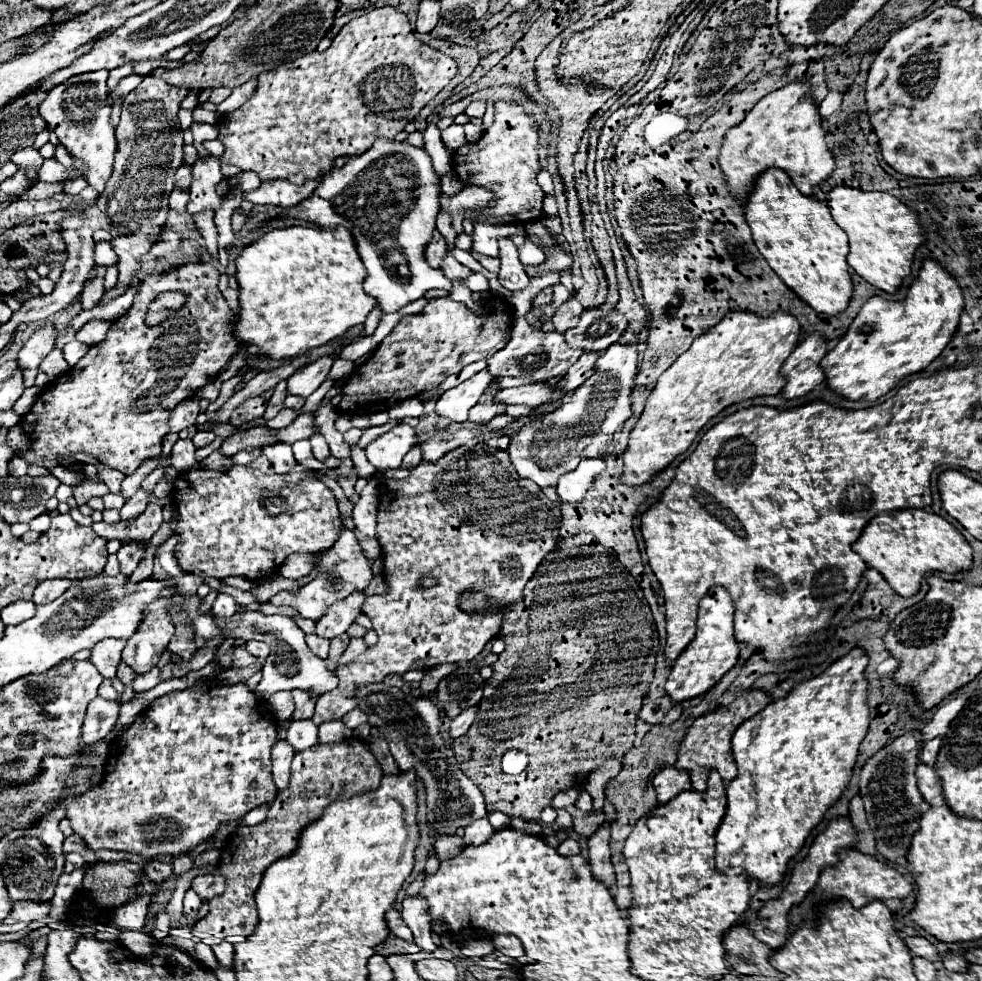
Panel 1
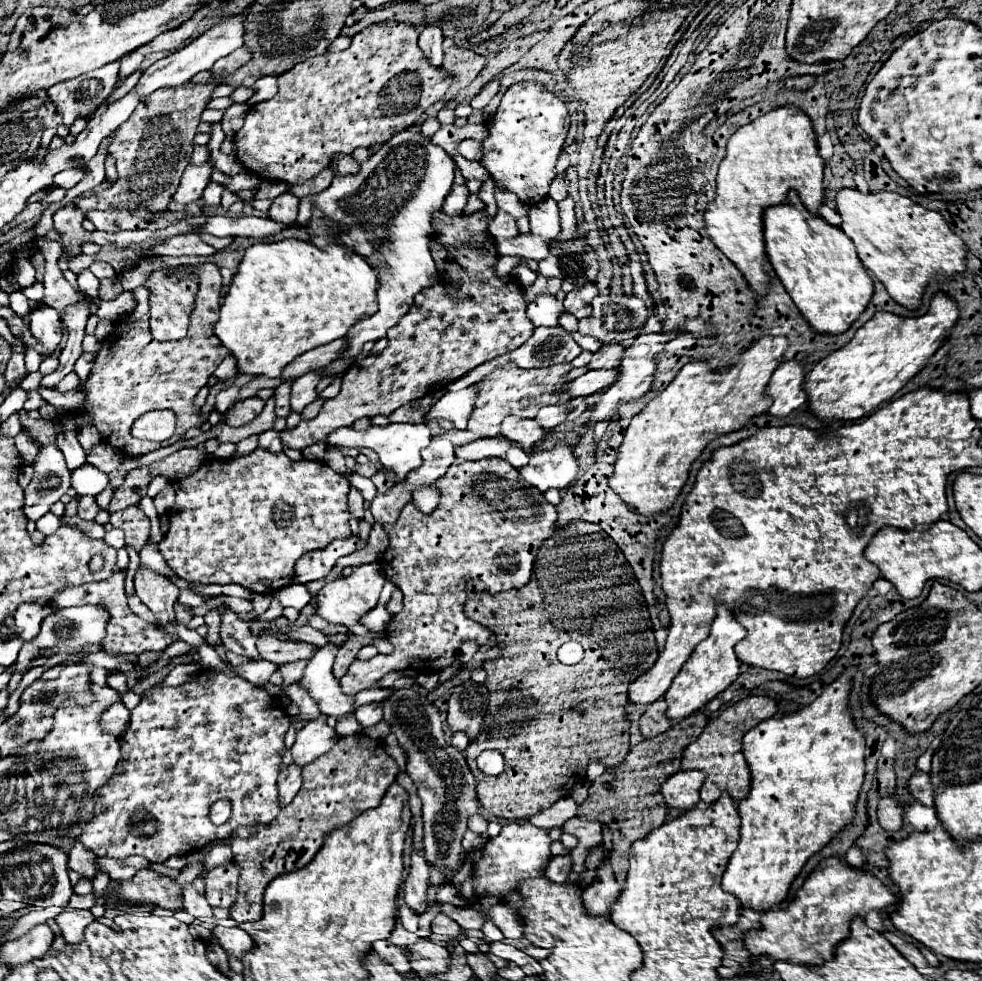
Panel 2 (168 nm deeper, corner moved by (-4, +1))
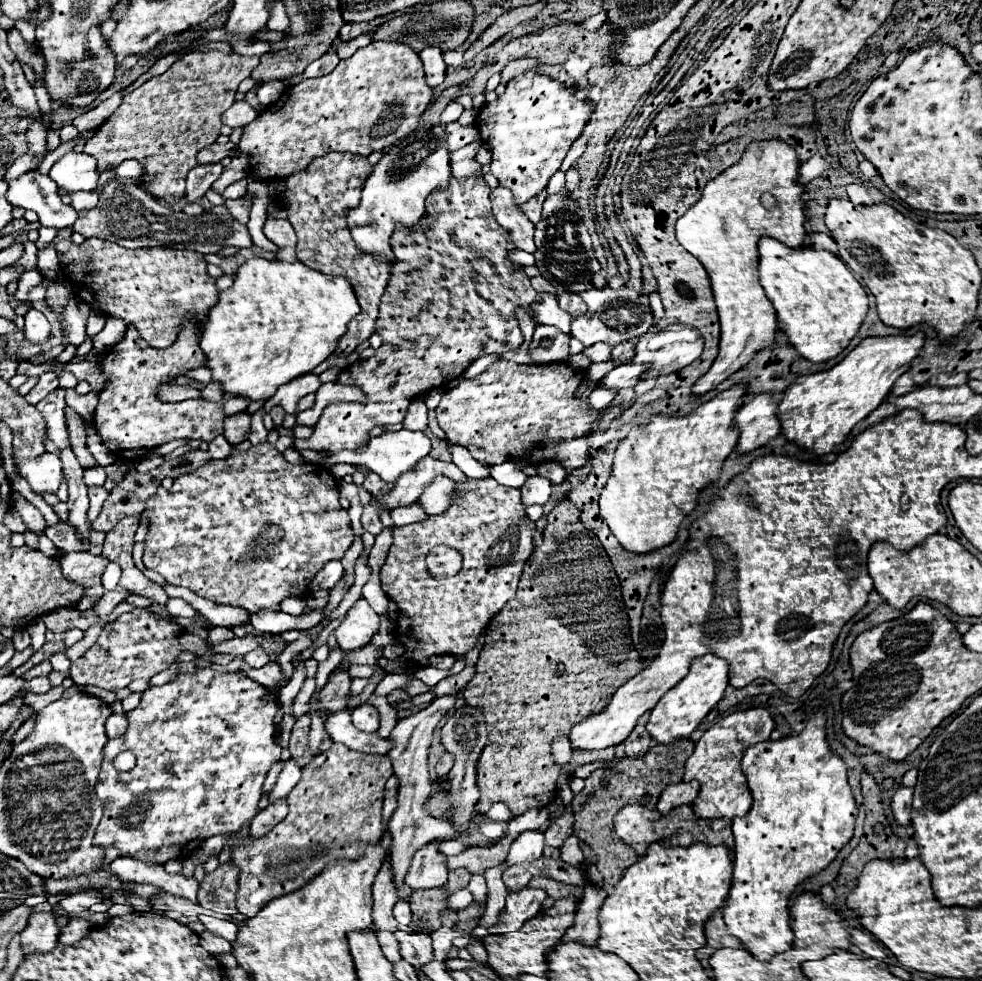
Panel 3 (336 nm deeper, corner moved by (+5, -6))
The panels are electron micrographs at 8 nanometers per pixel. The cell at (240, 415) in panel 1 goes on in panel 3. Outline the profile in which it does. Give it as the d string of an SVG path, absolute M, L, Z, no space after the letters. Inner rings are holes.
M241 412L241 414L225 418L225 432L223 434L231 446L245 442L249 438L249 430L251 430L251 414L249 412Z

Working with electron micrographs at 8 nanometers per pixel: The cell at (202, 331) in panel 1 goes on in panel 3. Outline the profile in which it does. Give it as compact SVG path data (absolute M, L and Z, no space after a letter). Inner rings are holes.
M191 320L185 322L179 338L165 350L151 348L141 340L135 328L127 328L121 342L117 342L109 354L101 360L103 372L111 382L99 396L99 406L93 416L93 426L101 434L105 446L123 460L137 460L151 448L157 448L169 440L205 440L211 442L223 434L223 402L185 400L177 404L165 404L155 396L155 388L171 378L181 376L189 368L205 364L205 356L199 348L199 326Z

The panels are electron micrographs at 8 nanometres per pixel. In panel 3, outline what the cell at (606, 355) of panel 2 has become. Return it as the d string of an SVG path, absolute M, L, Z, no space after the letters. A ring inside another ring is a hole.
M629 340L629 342L621 342L613 348L613 360L617 362L627 362L635 356L635 344L637 340Z

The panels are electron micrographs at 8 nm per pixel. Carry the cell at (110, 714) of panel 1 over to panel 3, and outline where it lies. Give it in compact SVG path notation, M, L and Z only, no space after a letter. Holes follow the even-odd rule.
M111 714L111 716L107 718L105 728L107 728L107 736L109 736L109 738L119 738L119 736L123 736L125 730L127 730L127 716L125 716L125 714Z

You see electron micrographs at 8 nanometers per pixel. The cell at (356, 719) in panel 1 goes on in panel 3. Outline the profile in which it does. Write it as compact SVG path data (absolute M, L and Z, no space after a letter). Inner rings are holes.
M361 704L353 710L353 724L355 728L359 728L361 732L377 732L379 730L379 712L375 706L371 704Z

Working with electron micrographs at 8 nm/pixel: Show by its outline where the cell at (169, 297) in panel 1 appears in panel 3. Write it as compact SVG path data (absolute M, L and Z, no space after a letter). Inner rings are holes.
M71 238L55 244L59 266L63 270L65 282L73 288L75 296L89 304L95 312L123 320L129 326L135 326L141 338L153 348L167 348L177 340L185 316L205 318L209 308L219 302L219 290L215 278L207 274L207 262L203 254L175 248L145 248L145 250L127 250L113 242L101 238L87 238L83 244L73 244Z

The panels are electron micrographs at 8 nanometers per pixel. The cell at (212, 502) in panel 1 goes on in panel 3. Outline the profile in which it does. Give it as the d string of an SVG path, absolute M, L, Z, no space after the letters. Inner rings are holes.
M269 442L253 446L245 452L233 450L233 454L227 460L213 460L213 464L205 464L205 466L197 468L195 472L181 474L179 478L175 478L175 482L169 490L163 488L163 486L157 488L157 492L147 500L147 506L145 506L143 514L145 514L147 524L149 524L149 532L147 532L147 538L145 538L145 552L143 552L145 568L159 572L165 578L165 582L169 582L169 584L185 586L185 588L193 590L197 596L207 598L215 604L245 608L249 614L255 614L259 610L279 610L279 604L287 596L297 596L297 598L311 596L311 580L315 578L315 574L329 560L341 560L343 554L349 550L349 546L355 540L353 530L351 530L349 514L339 504L339 488L337 488L337 480L333 478L333 474L325 466L313 464L313 462L289 464L283 458L283 454L277 452L275 446L269 444Z

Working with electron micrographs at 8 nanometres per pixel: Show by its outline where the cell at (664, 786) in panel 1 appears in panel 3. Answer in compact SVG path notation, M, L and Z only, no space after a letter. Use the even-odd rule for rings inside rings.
M697 780L669 786L669 788L665 788L665 792L661 792L661 798L659 798L659 802L657 802L657 810L659 810L661 814L667 814L667 812L671 812L671 810L677 808L677 806L691 804L691 802L697 798L697 794L699 794L699 784L697 784Z

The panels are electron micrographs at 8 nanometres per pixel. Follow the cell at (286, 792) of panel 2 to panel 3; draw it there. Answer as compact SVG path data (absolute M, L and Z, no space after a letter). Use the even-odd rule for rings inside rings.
M281 800L281 804L269 804L263 812L259 812L251 820L251 838L267 836L285 816L287 816L287 802L285 800Z

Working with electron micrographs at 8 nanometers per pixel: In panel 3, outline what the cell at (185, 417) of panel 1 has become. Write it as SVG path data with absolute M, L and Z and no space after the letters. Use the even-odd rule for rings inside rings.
M167 383L158 388L157 396L163 402L179 402L186 399L197 398L197 396L199 396L199 390L193 388L193 386Z

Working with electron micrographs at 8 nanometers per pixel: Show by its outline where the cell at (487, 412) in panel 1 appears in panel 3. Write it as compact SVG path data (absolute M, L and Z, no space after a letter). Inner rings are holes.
M499 360L499 362L491 364L491 366L489 366L485 372L481 372L479 376L475 376L475 378L471 378L471 380L463 380L461 384L457 384L457 386L449 388L449 390L443 394L443 398L441 398L441 402L439 402L437 410L435 410L435 414L437 414L437 420L439 420L441 430L445 432L445 440L447 440L449 444L457 444L457 446L467 448L475 460L479 460L479 462L483 462L483 464L487 464L487 466L503 464L503 462L507 462L507 460L516 460L518 462L525 462L536 466L539 463L534 465L525 457L525 454L527 454L531 448L539 448L539 446L551 444L551 446L556 446L558 449L554 458L546 461L557 461L559 464L561 464L561 466L563 466L563 468L565 468L565 470L567 470L567 474L573 474L577 468L583 468L583 466L589 462L589 454L591 454L590 451L592 446L583 438L591 434L593 424L595 424L599 418L601 418L601 410L591 408L587 398L577 398L577 396L575 396L577 388L579 388L583 382L585 382L585 370L581 370L581 368L573 368L573 366L571 366L571 364L567 364L567 362L561 362L561 364L541 364L541 366L519 366L519 364L515 364L515 362Z

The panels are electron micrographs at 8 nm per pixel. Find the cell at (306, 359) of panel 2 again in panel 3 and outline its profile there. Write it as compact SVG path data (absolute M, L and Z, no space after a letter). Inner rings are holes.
M329 152L327 156L313 160L305 172L295 172L293 176L289 176L285 180L285 190L277 196L279 208L287 210L287 218L299 238L295 246L297 260L309 266L311 270L329 276L347 278L355 290L361 312L349 322L349 332L341 338L337 354L355 352L355 348L373 334L379 316L377 306L381 302L381 296L387 288L391 274L391 264L389 264L391 260L361 252L355 246L345 222L345 212L359 206L361 188L365 186L365 180L371 176L371 172L373 164L369 164L365 156L347 154L347 152Z

